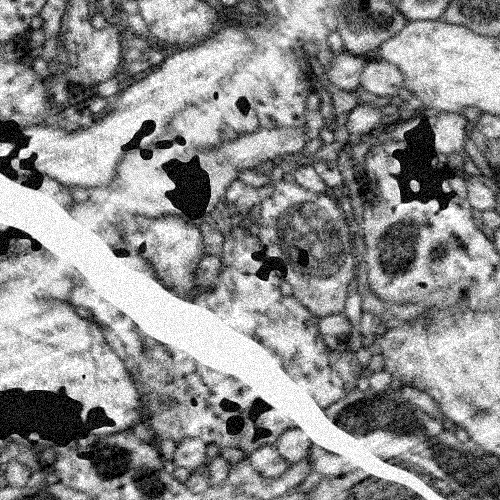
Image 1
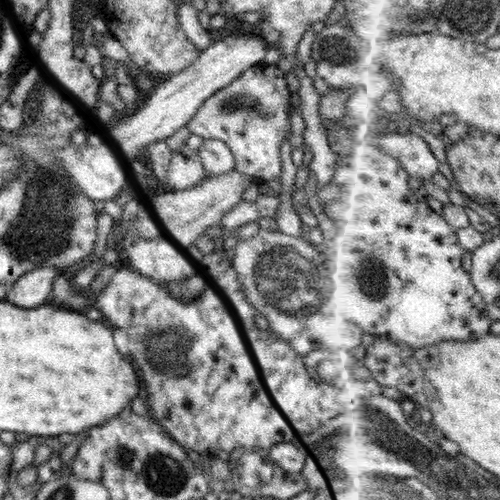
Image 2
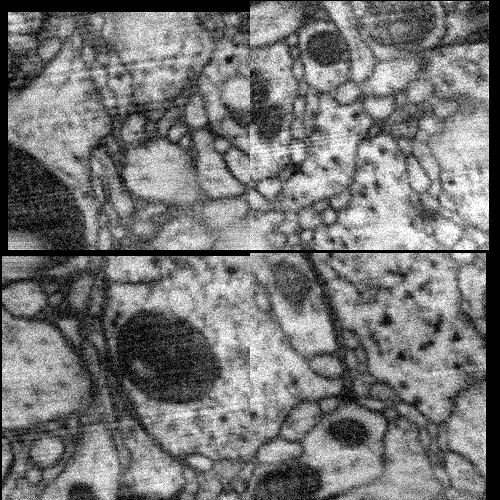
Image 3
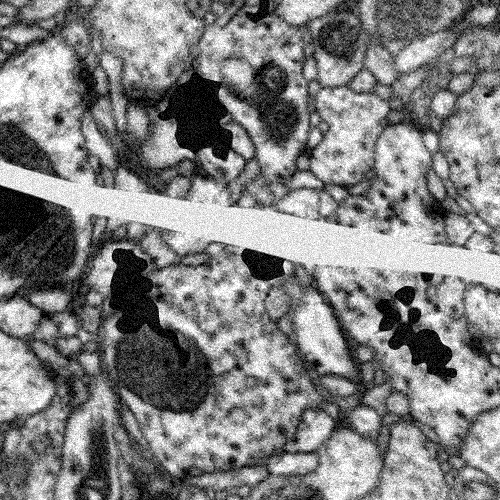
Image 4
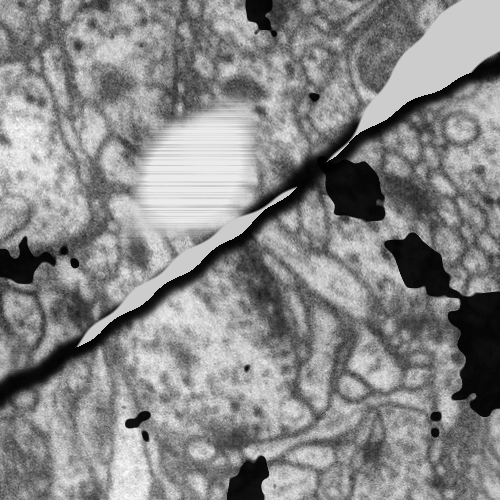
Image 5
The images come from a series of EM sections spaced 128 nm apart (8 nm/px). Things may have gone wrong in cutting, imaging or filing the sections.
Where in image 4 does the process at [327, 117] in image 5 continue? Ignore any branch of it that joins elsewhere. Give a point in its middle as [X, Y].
[339, 47]

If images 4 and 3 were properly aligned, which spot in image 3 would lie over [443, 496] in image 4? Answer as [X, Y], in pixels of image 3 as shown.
[433, 483]

